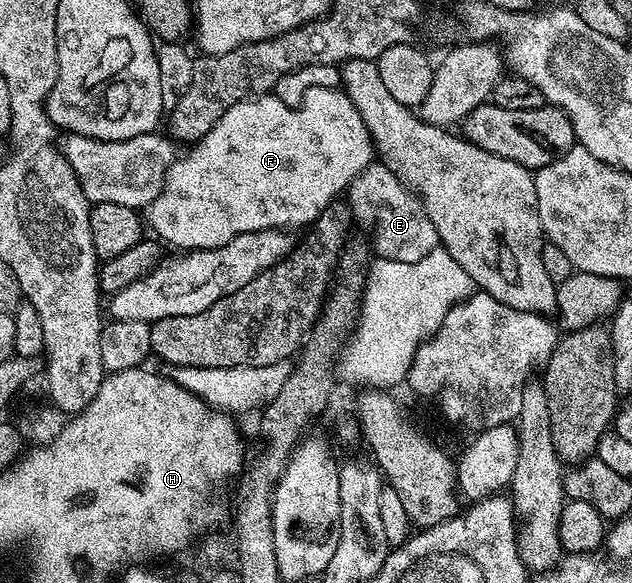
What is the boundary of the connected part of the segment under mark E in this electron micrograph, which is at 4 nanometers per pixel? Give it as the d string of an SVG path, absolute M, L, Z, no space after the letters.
M380 161L373 162L346 189L351 218L372 229L370 243L379 258L415 262L439 246L438 232L424 211L422 201L402 185L394 172Z

